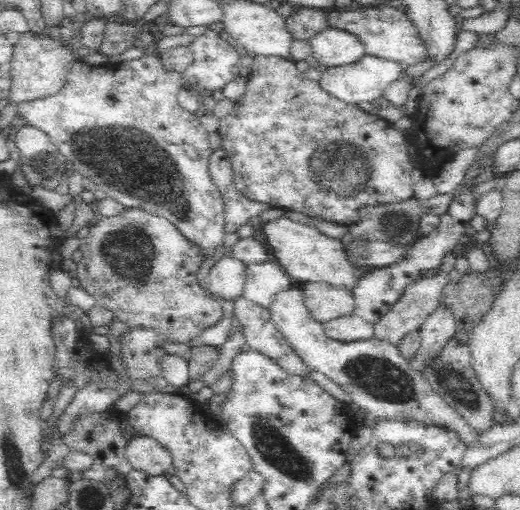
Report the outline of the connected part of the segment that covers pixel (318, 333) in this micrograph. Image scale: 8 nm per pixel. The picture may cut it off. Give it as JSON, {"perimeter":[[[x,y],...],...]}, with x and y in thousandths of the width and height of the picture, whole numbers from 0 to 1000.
{"perimeter":[[[569,553],[525,578],[513,610],[521,633],[560,684],[598,727],[619,731],[675,776],[677,798],[717,812],[727,822],[806,822],[817,831],[852,829],[875,839],[894,869],[906,871],[915,853],[894,835],[877,808],[854,790],[815,739],[790,725],[765,678],[721,663],[687,673],[656,675],[623,659],[621,635],[610,631],[587,594],[583,565]]]}

